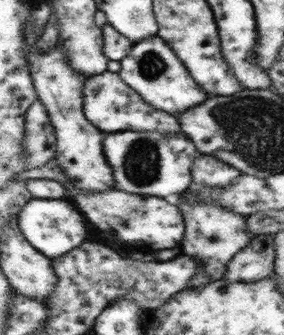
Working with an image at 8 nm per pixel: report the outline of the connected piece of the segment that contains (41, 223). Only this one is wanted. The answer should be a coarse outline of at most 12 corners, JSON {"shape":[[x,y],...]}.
{"shape":[[33,199],[17,224],[50,259],[87,237],[71,200]]}

